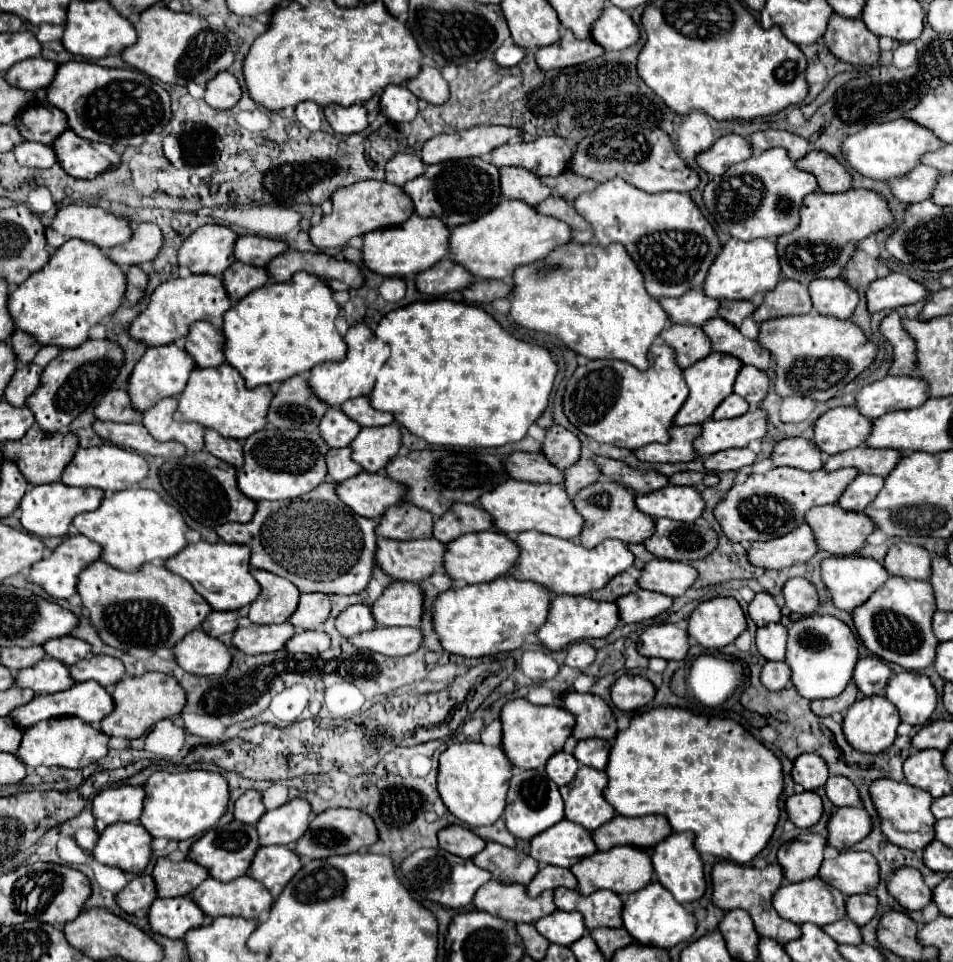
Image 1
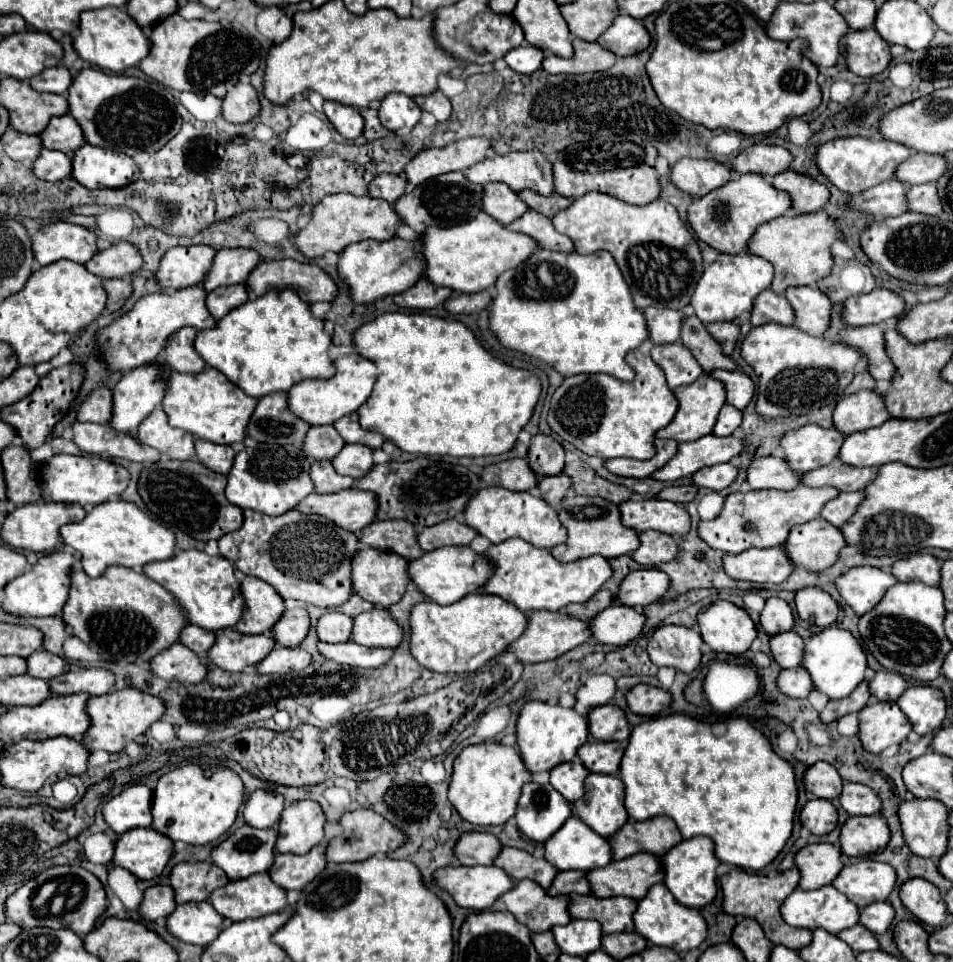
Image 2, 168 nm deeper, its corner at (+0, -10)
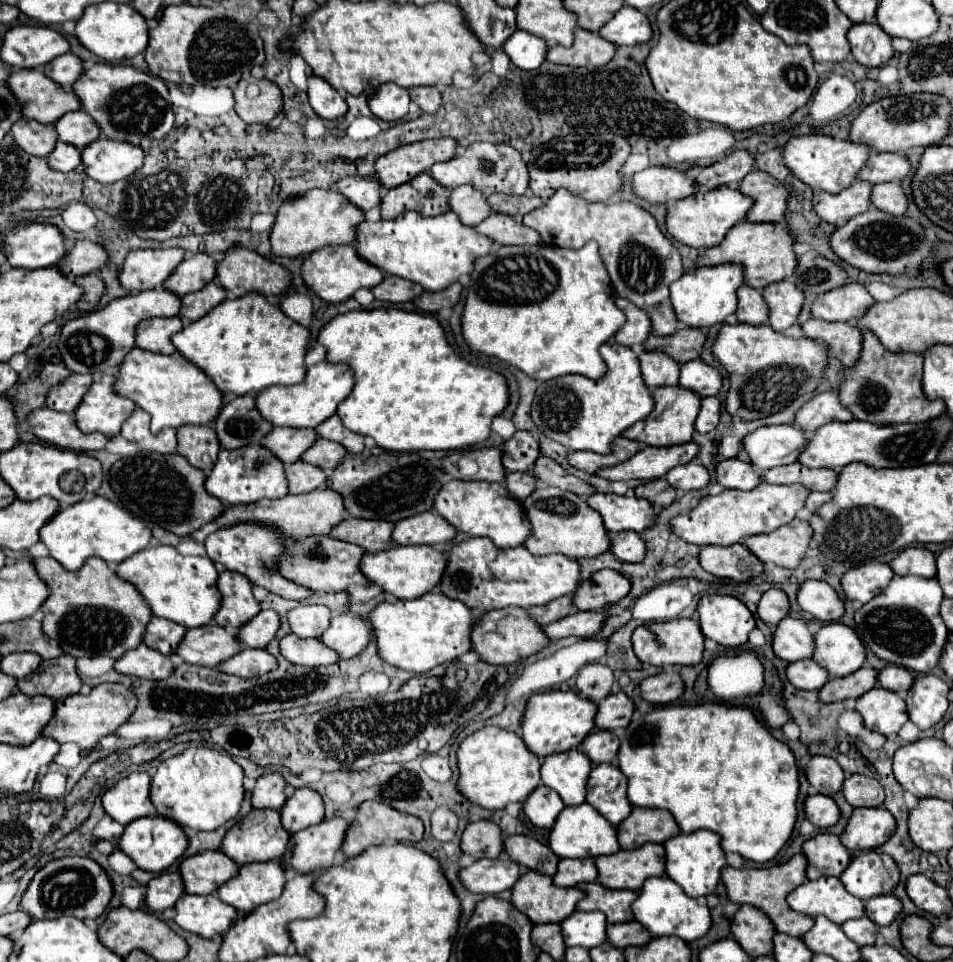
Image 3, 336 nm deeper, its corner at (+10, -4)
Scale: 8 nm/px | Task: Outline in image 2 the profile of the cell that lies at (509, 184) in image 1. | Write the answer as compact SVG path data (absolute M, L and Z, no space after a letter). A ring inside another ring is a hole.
M494 182L484 186L484 204L482 212L492 216L500 224L510 224L526 212L526 204L518 198L518 194L502 182Z

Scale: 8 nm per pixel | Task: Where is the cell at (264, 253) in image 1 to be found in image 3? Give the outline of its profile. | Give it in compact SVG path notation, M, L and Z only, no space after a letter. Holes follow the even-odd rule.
M206 252L188 254L186 260L166 280L164 288L172 290L178 296L202 290L206 284L214 282L216 266L218 266L218 260Z

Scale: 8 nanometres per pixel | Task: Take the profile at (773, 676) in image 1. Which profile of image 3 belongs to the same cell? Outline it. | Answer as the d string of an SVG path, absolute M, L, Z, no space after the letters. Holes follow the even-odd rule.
M806 658L806 660L790 662L786 668L786 678L798 690L818 690L826 684L828 674L826 670L820 670L816 662Z

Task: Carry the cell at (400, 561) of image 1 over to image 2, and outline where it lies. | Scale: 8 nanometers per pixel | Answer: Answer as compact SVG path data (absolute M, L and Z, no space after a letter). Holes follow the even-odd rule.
M360 548L352 558L352 588L354 594L372 602L376 608L388 608L396 604L406 592L408 580L408 560L396 556L394 552L380 552L376 548Z

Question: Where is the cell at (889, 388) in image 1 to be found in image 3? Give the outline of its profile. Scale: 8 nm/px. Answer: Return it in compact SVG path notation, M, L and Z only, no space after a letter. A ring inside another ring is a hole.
M822 392L816 394L810 402L806 402L796 414L796 426L804 432L814 432L828 422L852 422L854 416L848 408L842 406L838 392Z

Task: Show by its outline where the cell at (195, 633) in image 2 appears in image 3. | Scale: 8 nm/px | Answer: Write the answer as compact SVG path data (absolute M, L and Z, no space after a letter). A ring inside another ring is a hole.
M152 618L146 634L144 634L144 644L162 652L162 654L174 654L182 638L186 636L186 626L180 626L176 622L170 622L166 618Z

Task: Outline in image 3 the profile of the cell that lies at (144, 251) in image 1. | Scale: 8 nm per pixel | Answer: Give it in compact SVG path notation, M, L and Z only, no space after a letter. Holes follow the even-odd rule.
M78 240L68 250L66 258L58 264L58 268L66 272L70 280L74 280L78 276L98 272L98 268L102 268L106 262L108 262L108 252L102 244L90 240Z

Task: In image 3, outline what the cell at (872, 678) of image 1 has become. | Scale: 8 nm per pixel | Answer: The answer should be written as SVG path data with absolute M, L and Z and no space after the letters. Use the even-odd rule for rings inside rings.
M888 664L886 668L882 668L878 672L878 686L884 688L884 690L890 690L890 692L896 692L902 698L906 696L908 688L912 686L912 680L914 678L906 668L900 668L900 666L894 666L894 664Z

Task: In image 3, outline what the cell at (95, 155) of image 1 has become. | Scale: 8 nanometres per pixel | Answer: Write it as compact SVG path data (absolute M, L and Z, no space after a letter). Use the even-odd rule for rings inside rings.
M98 138L82 148L84 172L100 184L114 184L128 178L142 166L142 158L142 148L106 138Z

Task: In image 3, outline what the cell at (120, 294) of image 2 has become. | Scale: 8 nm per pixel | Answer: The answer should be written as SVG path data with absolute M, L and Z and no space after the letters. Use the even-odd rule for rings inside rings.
M86 274L86 276L82 276L82 278L76 278L76 282L78 282L78 286L82 286L84 288L84 296L78 300L78 308L82 310L82 312L92 312L92 310L96 310L96 306L98 306L98 302L100 302L100 298L102 298L102 294L104 294L104 280L98 276L98 274Z

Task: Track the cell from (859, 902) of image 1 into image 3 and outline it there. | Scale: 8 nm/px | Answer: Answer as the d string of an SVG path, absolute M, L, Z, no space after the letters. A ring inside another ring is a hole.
M894 894L886 896L874 896L864 902L866 916L876 924L876 926L888 926L902 910L900 900Z

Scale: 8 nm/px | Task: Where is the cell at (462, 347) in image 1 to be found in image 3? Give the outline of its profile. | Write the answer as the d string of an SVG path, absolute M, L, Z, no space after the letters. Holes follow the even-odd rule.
M378 308L378 310L356 310L356 312L346 312L346 314L340 314L336 318L332 318L322 330L320 330L320 336L318 336L318 344L326 346L328 350L328 360L332 362L346 362L352 372L354 372L354 378L356 378L356 384L354 384L354 390L350 392L350 396L338 406L338 416L342 418L344 426L352 432L358 432L358 434L364 434L364 436L372 436L376 440L376 444L384 450L392 450L392 452L412 452L412 450L460 450L462 446L476 446L476 444L482 444L484 440L490 438L490 432L492 432L492 420L496 416L500 416L506 406L508 406L508 400L510 400L510 394L508 394L508 382L502 374L490 370L490 368L482 368L482 366L476 366L476 364L470 364L466 362L460 354L456 354L448 340L446 340L446 334L444 334L444 328L440 326L440 322L436 320L436 316L430 316L430 314L424 314L424 312L404 312L404 310L396 310L396 308Z

